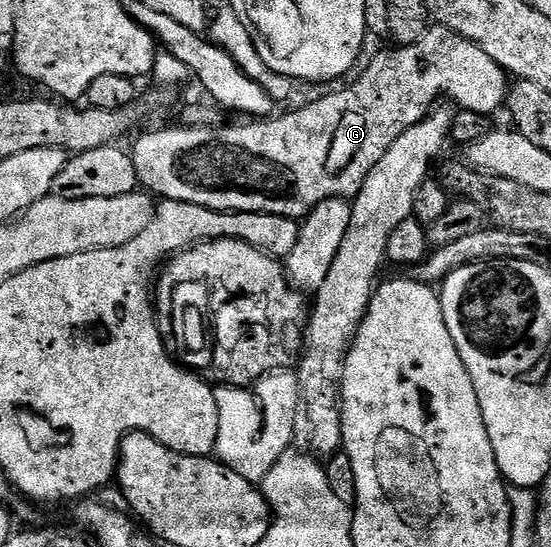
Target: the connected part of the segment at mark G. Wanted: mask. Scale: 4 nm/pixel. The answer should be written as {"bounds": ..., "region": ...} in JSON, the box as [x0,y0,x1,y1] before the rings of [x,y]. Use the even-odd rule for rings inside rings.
{"bounds":[129,24,509,220],"region":[[[438,24],[432,25],[431,29],[425,32],[425,36],[421,36],[421,40],[417,40],[417,44],[396,45],[391,49],[395,50],[381,51],[363,71],[360,69],[358,71],[358,74],[360,73],[359,79],[352,86],[347,86],[344,90],[335,90],[332,94],[327,94],[324,98],[319,98],[316,102],[301,107],[300,110],[291,110],[288,114],[281,115],[279,119],[271,116],[266,120],[251,120],[248,121],[248,126],[220,124],[216,127],[189,126],[184,128],[182,125],[176,124],[172,130],[155,130],[152,134],[141,135],[136,140],[135,147],[130,147],[129,150],[133,160],[133,168],[137,168],[139,186],[159,200],[188,202],[189,204],[204,206],[210,210],[230,210],[232,214],[253,212],[254,214],[276,214],[277,216],[302,220],[310,214],[313,208],[317,208],[317,204],[321,204],[325,200],[330,198],[354,199],[355,195],[359,193],[359,189],[363,187],[363,182],[369,176],[369,172],[373,172],[377,160],[381,160],[381,156],[385,156],[385,152],[389,152],[389,148],[393,148],[397,136],[401,136],[409,128],[416,126],[422,118],[426,118],[431,113],[433,107],[440,101],[439,94],[452,98],[452,100],[447,100],[454,103],[456,107],[488,116],[494,115],[494,110],[506,103],[509,93],[509,78],[503,69],[499,67],[497,60],[493,60],[493,56],[487,55],[486,52],[481,52],[481,48],[477,48],[477,44],[473,44],[473,40],[469,40],[449,28]]]}

